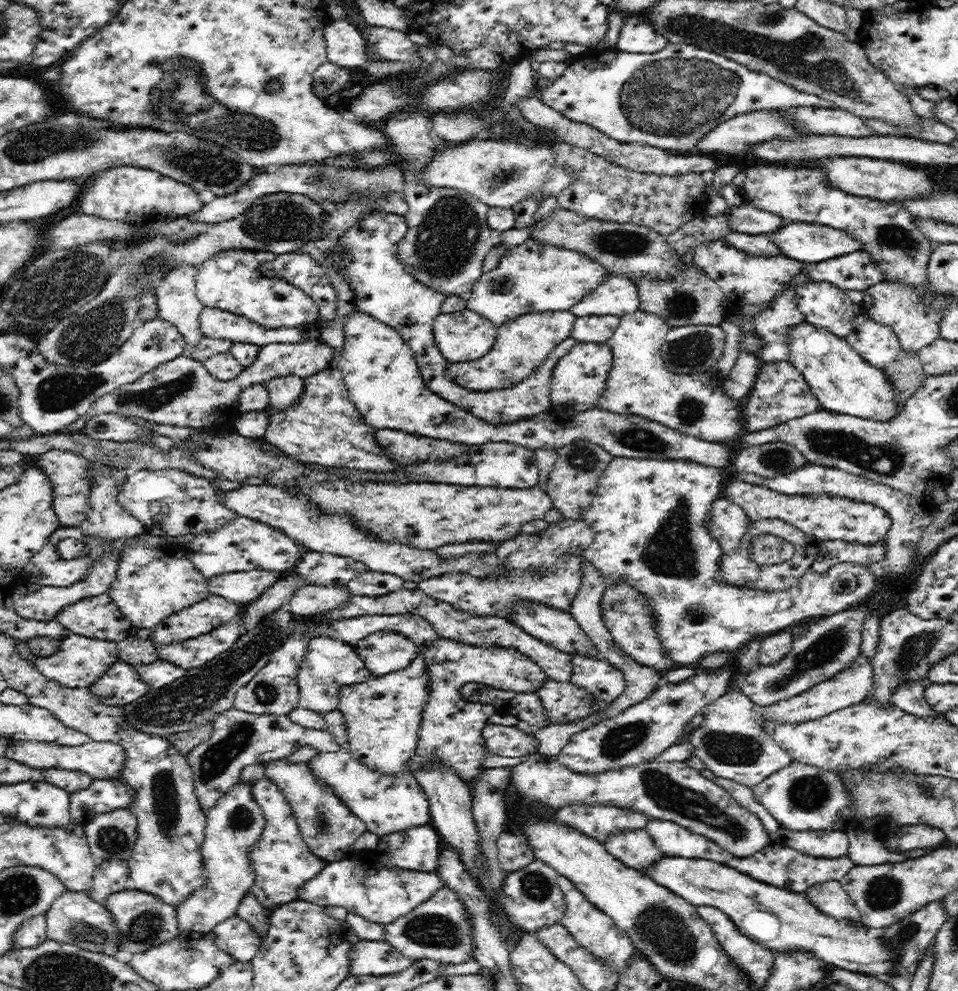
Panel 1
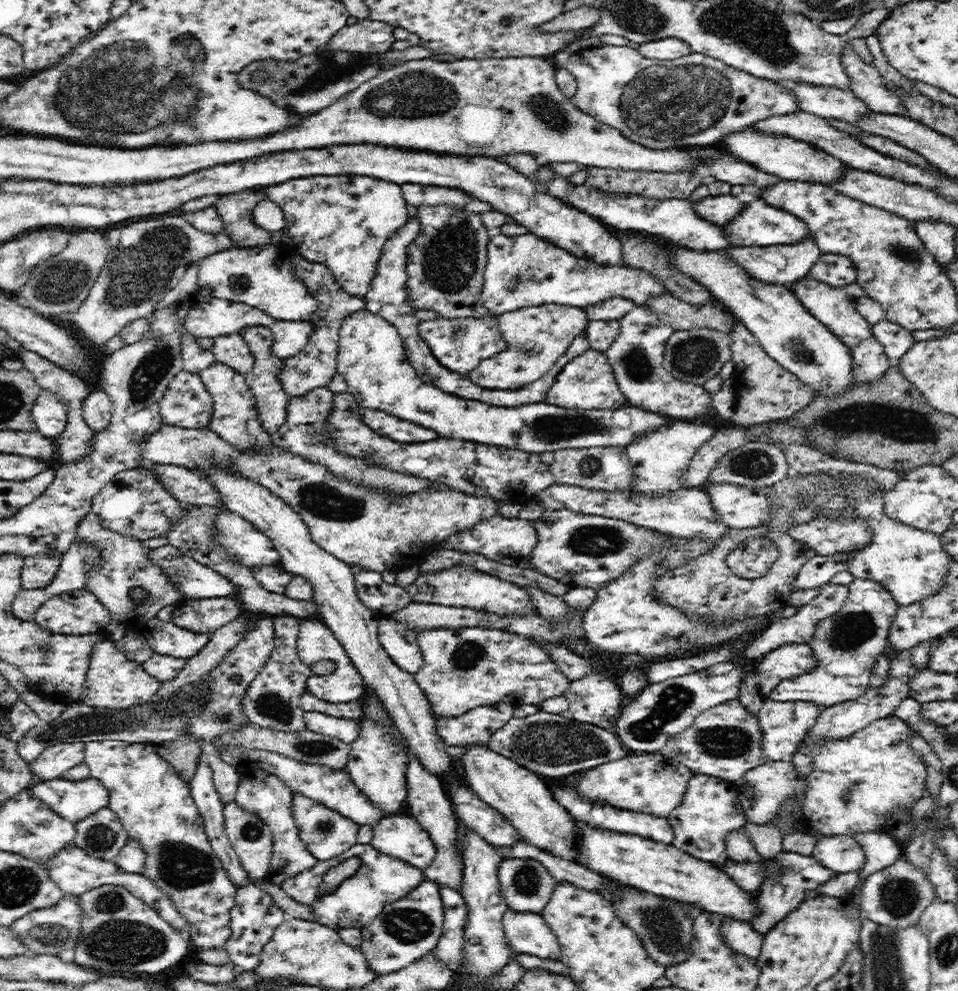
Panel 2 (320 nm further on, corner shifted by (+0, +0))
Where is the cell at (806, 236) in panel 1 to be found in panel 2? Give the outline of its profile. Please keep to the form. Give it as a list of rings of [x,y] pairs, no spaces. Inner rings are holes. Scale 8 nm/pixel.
[[[762,200],[752,202],[746,206],[748,210],[744,212],[742,218],[737,218],[728,226],[727,230],[731,236],[731,244],[734,246],[761,246],[767,247],[772,245],[798,245],[812,239],[809,226],[805,220],[796,218],[795,214],[788,214],[788,211],[776,210],[764,204]]]

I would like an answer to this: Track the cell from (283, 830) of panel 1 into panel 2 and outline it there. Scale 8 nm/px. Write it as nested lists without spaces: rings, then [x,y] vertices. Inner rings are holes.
[[[239,769],[239,771],[241,781],[235,800],[240,806],[246,808],[246,811],[250,811],[262,821],[266,821],[270,827],[273,842],[270,866],[268,866],[265,881],[281,886],[288,878],[297,877],[300,873],[316,866],[319,860],[306,848],[300,838],[298,825],[294,821],[291,810],[293,790],[282,779],[266,771],[246,771],[246,774],[242,769]]]

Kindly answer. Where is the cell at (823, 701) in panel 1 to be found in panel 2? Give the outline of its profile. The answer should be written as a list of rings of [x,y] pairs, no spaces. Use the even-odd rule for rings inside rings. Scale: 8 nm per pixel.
[[[764,696],[757,717],[763,728],[764,750],[769,758],[771,760],[792,761],[798,742],[808,732],[811,732],[811,728],[817,723],[818,717],[825,708],[826,706],[823,704],[812,701],[796,700],[782,702],[774,700],[771,696]]]

